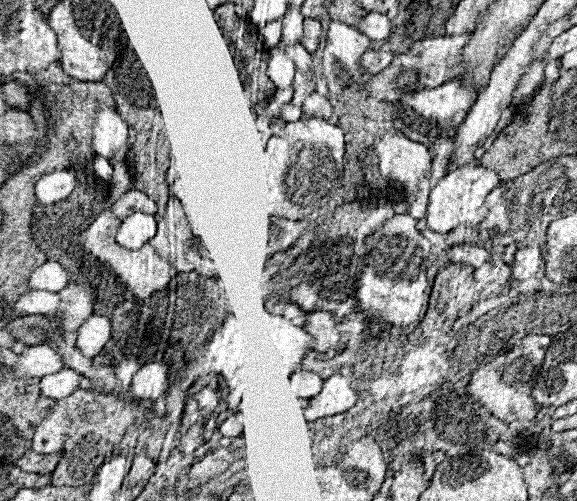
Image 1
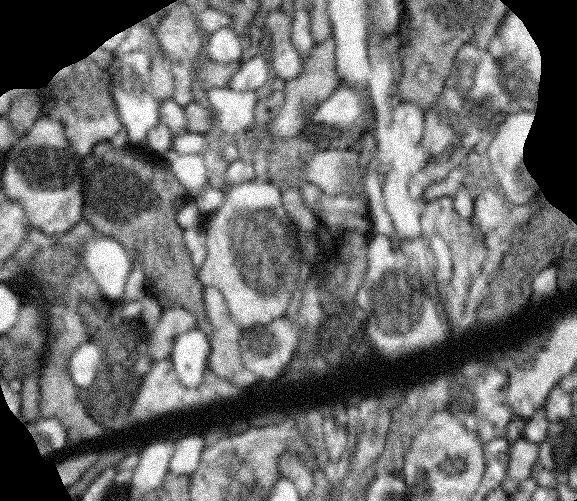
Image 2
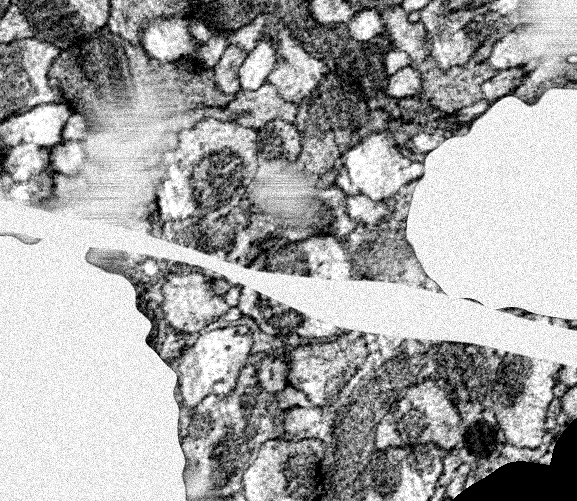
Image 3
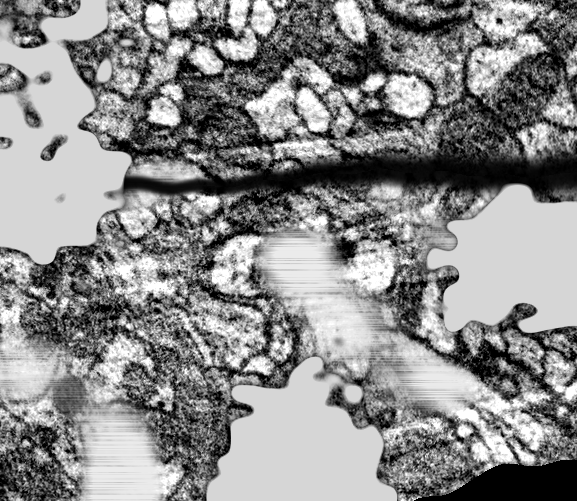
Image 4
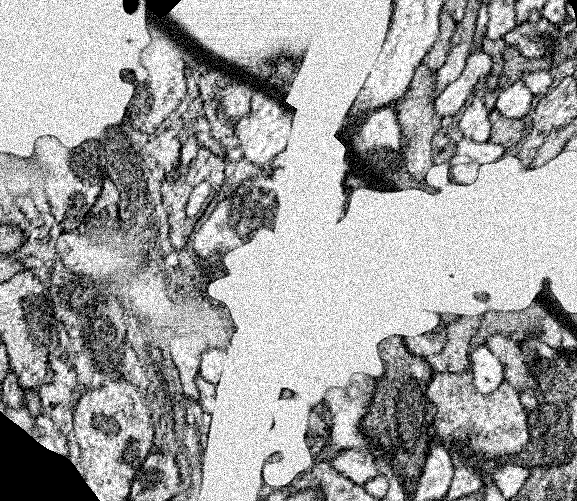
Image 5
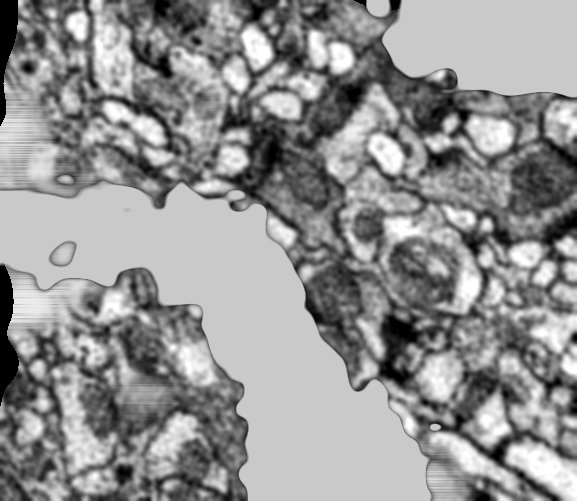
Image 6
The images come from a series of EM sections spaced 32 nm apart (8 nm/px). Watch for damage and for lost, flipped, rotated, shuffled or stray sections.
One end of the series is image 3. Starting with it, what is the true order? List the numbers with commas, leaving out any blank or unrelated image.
3, 4, 1, 6, 2, 5

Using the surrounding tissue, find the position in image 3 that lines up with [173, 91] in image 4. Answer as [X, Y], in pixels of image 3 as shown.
[397, 60]

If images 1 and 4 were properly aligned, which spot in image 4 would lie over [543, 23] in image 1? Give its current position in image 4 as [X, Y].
[515, 418]

